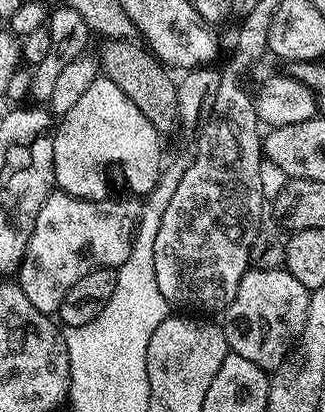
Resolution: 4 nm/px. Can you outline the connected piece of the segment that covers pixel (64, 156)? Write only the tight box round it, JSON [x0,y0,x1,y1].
[53,75,163,201]

